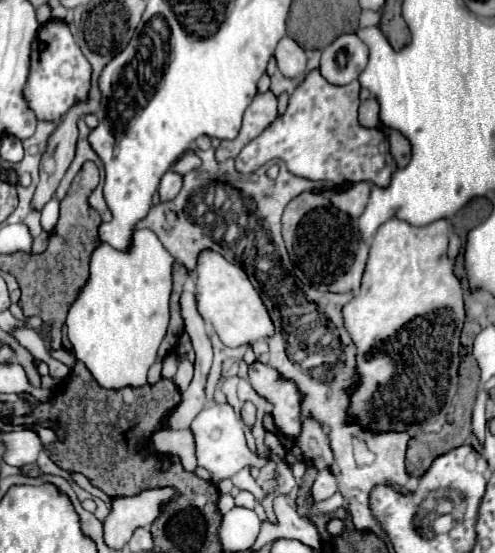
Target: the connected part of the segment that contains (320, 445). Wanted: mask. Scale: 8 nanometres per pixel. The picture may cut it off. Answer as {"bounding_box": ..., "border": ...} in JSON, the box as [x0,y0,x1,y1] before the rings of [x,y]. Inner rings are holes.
{"bounding_box":[293,419,333,469],"border":[[[311,419],[303,421],[303,431],[301,431],[301,437],[293,445],[293,453],[299,461],[313,459],[313,467],[317,467],[317,469],[333,463],[327,435],[319,427],[319,423],[315,423]]]}

